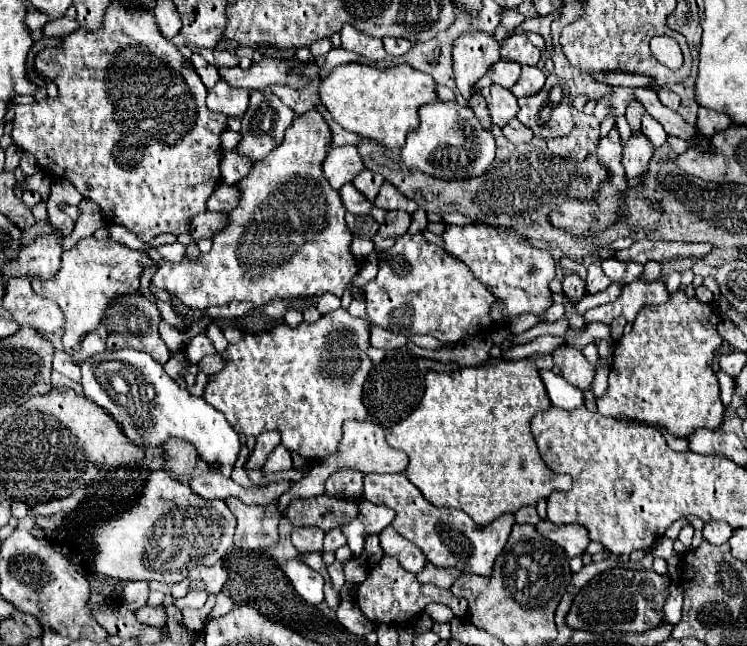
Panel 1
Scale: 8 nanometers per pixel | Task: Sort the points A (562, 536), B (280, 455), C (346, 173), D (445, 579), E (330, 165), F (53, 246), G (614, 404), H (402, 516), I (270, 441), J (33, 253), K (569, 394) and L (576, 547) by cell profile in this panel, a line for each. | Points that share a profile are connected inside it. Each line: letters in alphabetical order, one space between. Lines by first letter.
A L
B
C E
D
F J
G
H
I
K

